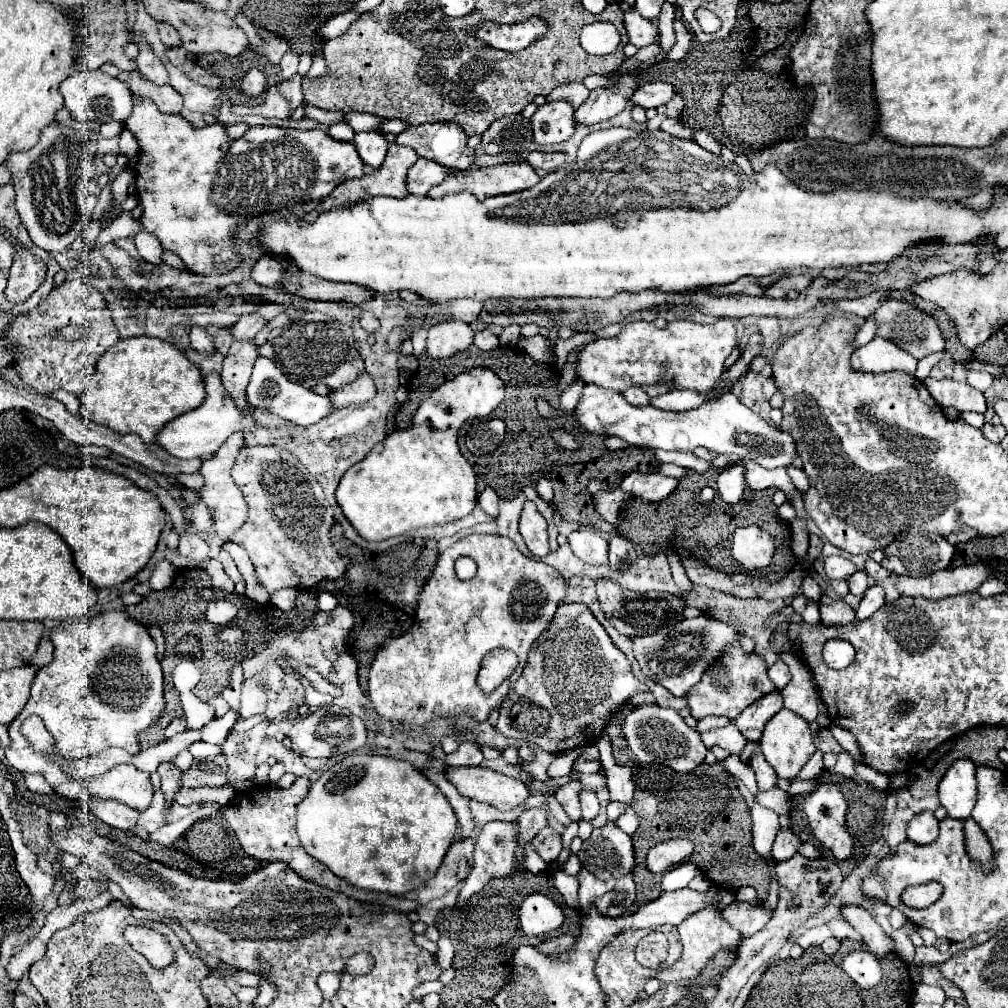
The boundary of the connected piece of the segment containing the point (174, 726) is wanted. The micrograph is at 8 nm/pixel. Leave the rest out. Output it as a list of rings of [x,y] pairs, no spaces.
[[[174,718],[174,720],[166,726],[164,736],[166,736],[166,738],[172,738],[172,736],[176,736],[178,732],[184,732],[184,730],[186,730],[186,720],[184,720],[184,718]]]

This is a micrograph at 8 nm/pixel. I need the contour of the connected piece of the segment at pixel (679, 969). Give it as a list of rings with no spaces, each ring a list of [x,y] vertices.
[[[706,906],[702,910],[698,910],[696,914],[690,914],[680,926],[680,942],[682,942],[682,956],[680,960],[668,968],[668,970],[660,970],[660,974],[656,974],[656,978],[660,982],[678,982],[678,980],[686,980],[686,978],[694,978],[702,972],[702,968],[714,958],[714,954],[726,946],[736,946],[738,944],[738,932],[720,916],[720,908],[718,906]]]

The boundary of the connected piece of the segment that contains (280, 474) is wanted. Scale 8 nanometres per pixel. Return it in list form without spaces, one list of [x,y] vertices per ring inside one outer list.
[[[244,446],[232,468],[232,478],[248,504],[248,518],[244,526],[234,532],[232,542],[240,544],[248,552],[258,572],[258,580],[268,592],[280,588],[310,590],[324,580],[338,580],[346,572],[350,558],[338,554],[330,542],[330,528],[334,526],[332,506],[328,504],[322,486],[314,480],[314,476],[310,476],[310,472],[292,452],[278,450],[276,446]]]

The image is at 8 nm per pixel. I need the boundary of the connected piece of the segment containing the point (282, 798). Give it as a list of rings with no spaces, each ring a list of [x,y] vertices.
[[[298,778],[290,788],[274,786],[252,786],[250,790],[238,792],[226,806],[226,820],[236,832],[244,852],[256,860],[266,862],[284,862],[284,864],[320,864],[306,853],[296,834],[296,806],[308,794],[310,780]]]

